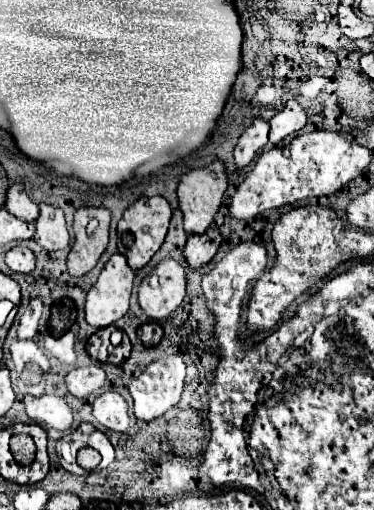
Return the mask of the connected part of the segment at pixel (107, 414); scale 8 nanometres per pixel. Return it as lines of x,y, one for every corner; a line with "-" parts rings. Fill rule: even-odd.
102,393
100,397
96,397
92,405
92,415
110,431
128,429
128,403
118,393

